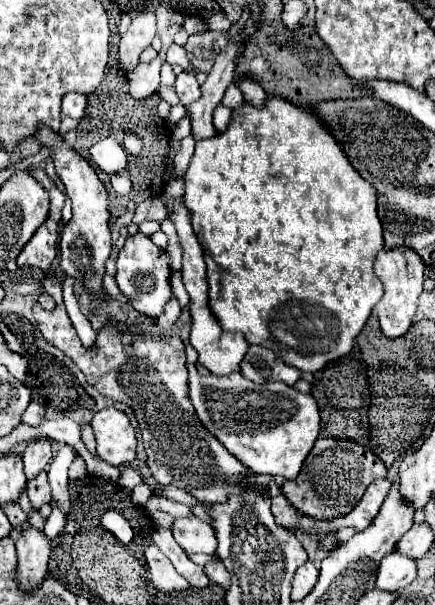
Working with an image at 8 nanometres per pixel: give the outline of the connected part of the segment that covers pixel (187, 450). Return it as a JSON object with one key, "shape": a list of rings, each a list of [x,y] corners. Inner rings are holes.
{"shape":[[[35,304],[33,316],[39,322],[43,338],[55,344],[59,350],[63,350],[69,358],[73,358],[73,362],[81,368],[81,372],[85,374],[91,386],[97,386],[101,394],[127,404],[135,412],[137,422],[141,426],[143,446],[147,452],[147,466],[151,468],[159,484],[177,486],[193,494],[197,500],[203,500],[209,504],[221,504],[225,502],[225,498],[229,498],[229,490],[233,490],[233,482],[241,478],[241,488],[237,490],[265,490],[265,494],[269,494],[271,510],[279,526],[285,526],[285,530],[291,530],[293,534],[295,532],[309,534],[315,540],[347,526],[361,532],[379,514],[379,508],[391,488],[389,480],[371,482],[363,498],[357,502],[357,506],[349,514],[335,518],[333,522],[321,522],[301,514],[295,506],[291,506],[291,502],[285,498],[281,488],[275,484],[273,476],[259,476],[249,468],[245,468],[245,464],[241,464],[235,456],[231,456],[227,448],[203,428],[203,424],[195,414],[195,408],[187,392],[185,344],[179,336],[153,338],[145,334],[119,332],[117,328],[105,328],[97,334],[95,350],[85,350],[75,334],[75,328],[63,304],[55,306],[53,310],[45,310],[41,304]]]}

